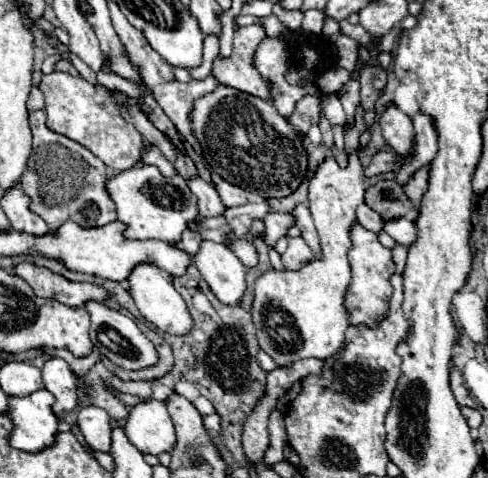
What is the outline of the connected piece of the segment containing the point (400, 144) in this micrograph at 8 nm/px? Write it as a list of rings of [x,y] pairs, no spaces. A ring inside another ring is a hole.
[[[391,104],[381,114],[379,124],[381,134],[385,142],[391,146],[391,150],[395,150],[399,156],[405,156],[411,150],[411,140],[415,136],[411,118],[405,112],[401,112],[395,104]]]

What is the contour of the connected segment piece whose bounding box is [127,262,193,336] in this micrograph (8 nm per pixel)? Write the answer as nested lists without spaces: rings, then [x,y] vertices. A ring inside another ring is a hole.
[[[143,262],[131,270],[127,284],[129,284],[127,290],[129,290],[131,298],[135,300],[135,306],[139,308],[139,312],[143,314],[145,320],[155,324],[159,330],[163,330],[167,334],[175,334],[175,336],[187,334],[191,330],[193,322],[187,312],[187,306],[185,306],[183,298],[179,296],[179,292],[175,292],[175,288],[171,284],[171,276],[167,272],[163,272],[161,268],[155,268],[155,264]]]

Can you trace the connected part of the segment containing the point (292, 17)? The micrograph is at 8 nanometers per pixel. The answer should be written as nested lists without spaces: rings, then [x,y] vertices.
[[[275,4],[273,14],[283,22],[283,26],[291,28],[291,30],[299,30],[301,28],[301,20],[303,20],[303,12],[283,12],[283,8],[279,8]]]

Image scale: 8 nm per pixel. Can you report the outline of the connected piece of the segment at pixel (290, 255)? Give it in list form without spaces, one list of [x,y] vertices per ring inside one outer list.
[[[301,236],[289,238],[289,248],[283,254],[283,264],[285,264],[285,268],[301,268],[307,260],[311,260],[311,256],[313,256],[313,252]]]

